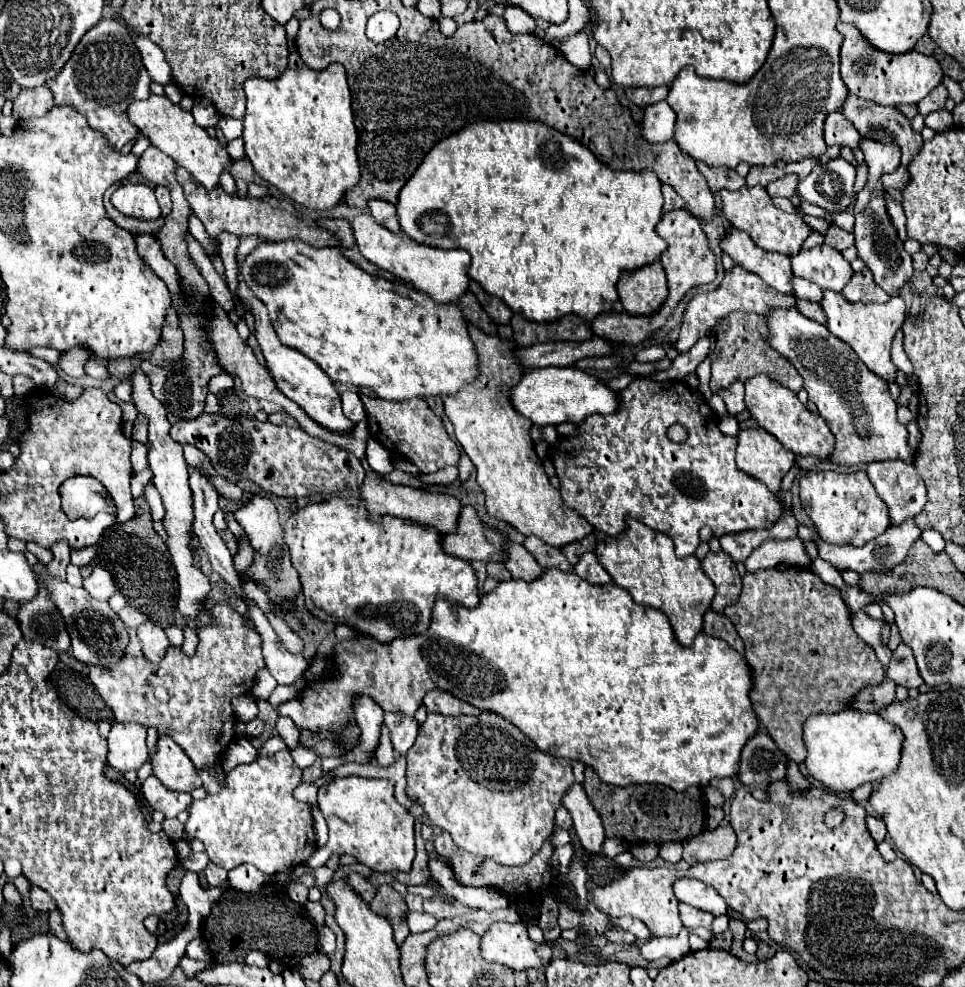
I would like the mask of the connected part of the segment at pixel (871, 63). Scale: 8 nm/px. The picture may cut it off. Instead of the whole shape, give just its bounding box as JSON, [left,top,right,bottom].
[838,22,942,106]

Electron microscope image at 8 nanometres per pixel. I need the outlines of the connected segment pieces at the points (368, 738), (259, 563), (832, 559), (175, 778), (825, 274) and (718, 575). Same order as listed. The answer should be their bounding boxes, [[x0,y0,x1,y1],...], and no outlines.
[[322,694,384,773],[234,496,300,604],[816,520,920,574],[150,734,202,792],[792,246,854,292],[702,552,742,612]]

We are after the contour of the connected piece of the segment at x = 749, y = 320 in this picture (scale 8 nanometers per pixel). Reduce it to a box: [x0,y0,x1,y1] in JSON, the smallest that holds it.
[708,314,802,392]

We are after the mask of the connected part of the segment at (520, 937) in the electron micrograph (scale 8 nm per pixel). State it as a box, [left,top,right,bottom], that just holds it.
[480,922,552,970]

